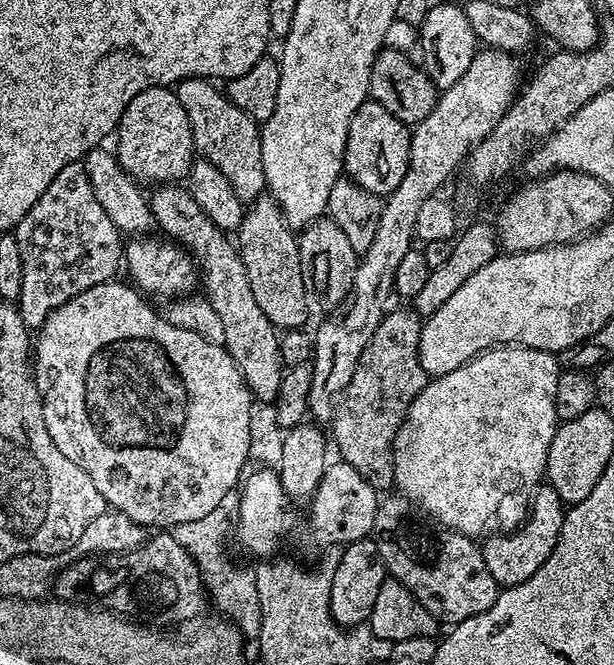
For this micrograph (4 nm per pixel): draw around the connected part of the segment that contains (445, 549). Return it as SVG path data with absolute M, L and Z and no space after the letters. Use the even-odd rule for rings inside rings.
M401 494L393 495L377 503L372 527L387 575L406 586L441 625L455 626L466 618L474 618L474 614L488 612L502 589L494 582L490 570L486 570L480 544L454 529L416 528L412 521L413 503Z

